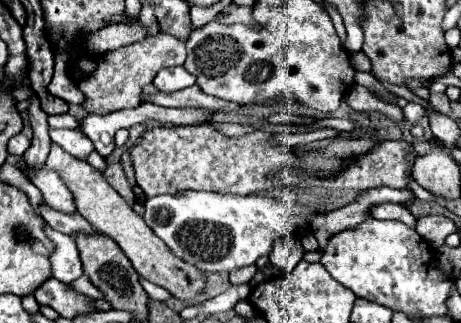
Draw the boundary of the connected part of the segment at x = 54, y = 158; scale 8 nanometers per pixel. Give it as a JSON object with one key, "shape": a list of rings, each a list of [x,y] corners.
{"shape":[[[52,144],[46,166],[56,170],[62,176],[62,180],[68,184],[68,188],[74,194],[78,212],[100,234],[110,236],[120,246],[124,256],[132,262],[134,270],[142,278],[150,280],[156,286],[162,286],[174,298],[184,300],[184,302],[192,300],[196,294],[200,294],[204,290],[206,276],[198,268],[192,268],[192,264],[184,264],[184,260],[178,260],[176,256],[172,256],[172,252],[168,252],[168,246],[144,224],[144,220],[126,204],[126,200],[106,182],[106,178],[100,170],[92,168],[84,160],[76,160],[74,156],[68,156],[68,152],[64,152],[58,144]]]}

